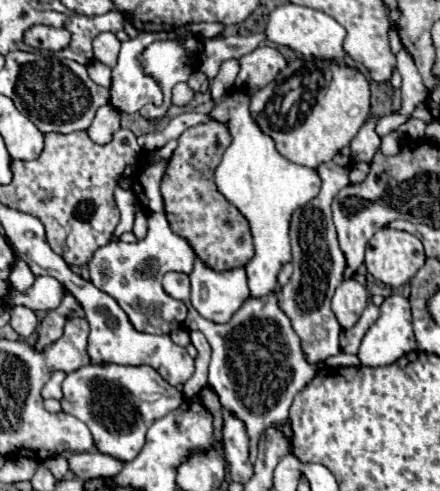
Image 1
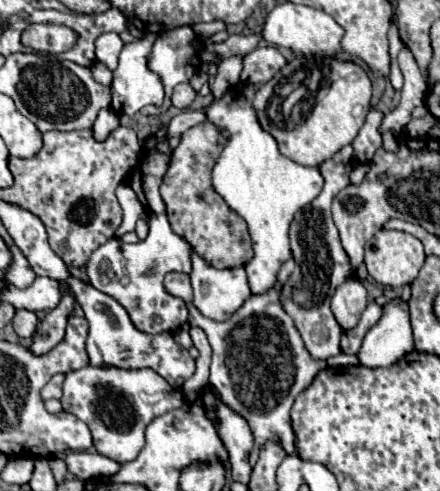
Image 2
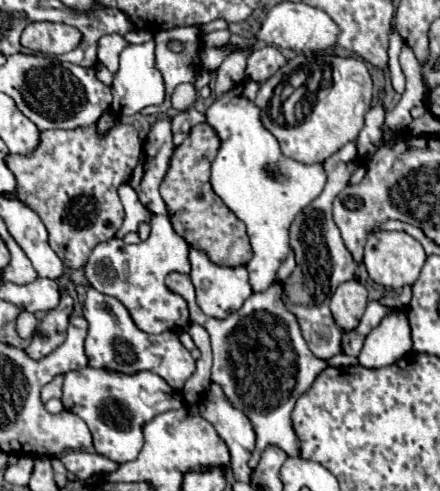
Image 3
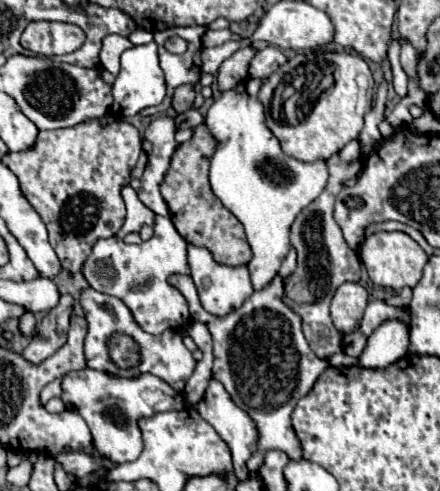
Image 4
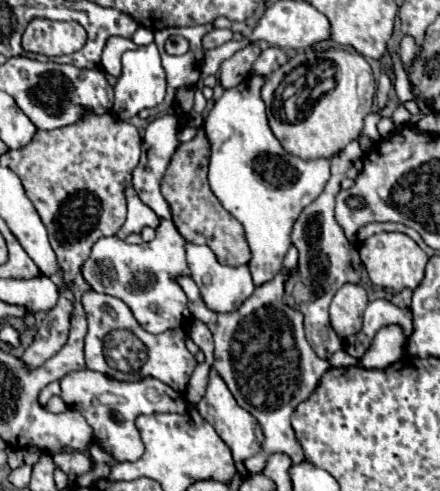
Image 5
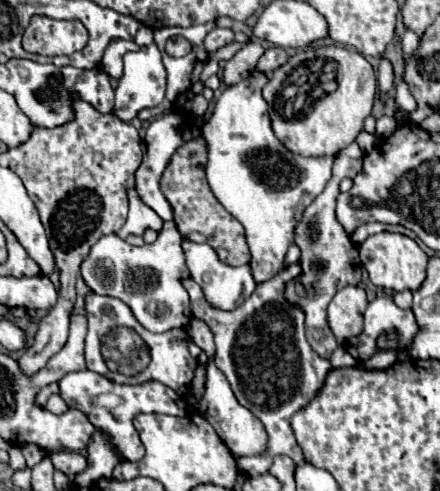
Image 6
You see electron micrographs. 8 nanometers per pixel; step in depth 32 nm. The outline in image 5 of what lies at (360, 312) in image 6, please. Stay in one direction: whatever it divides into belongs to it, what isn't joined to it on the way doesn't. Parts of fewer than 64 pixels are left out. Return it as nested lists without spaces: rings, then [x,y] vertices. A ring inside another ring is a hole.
[[[344,284],[336,292],[330,304],[330,320],[340,338],[352,336],[352,332],[360,330],[366,304],[368,304],[366,290],[358,284]]]

